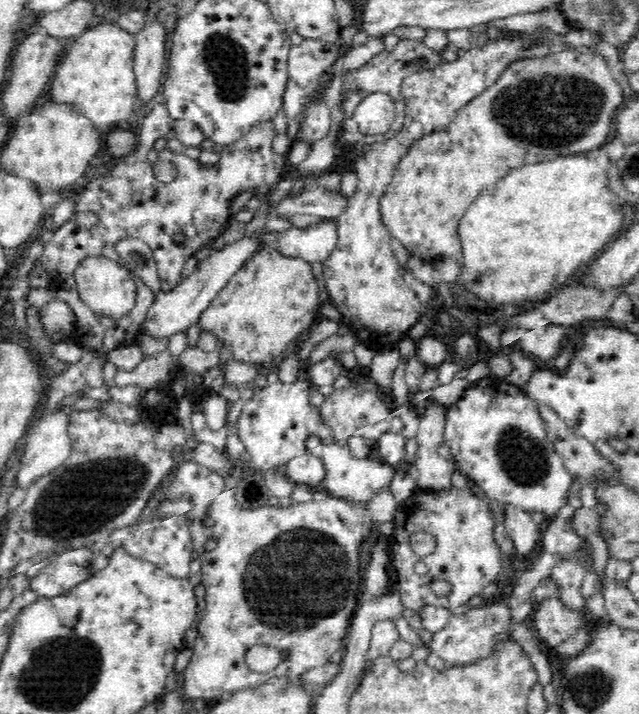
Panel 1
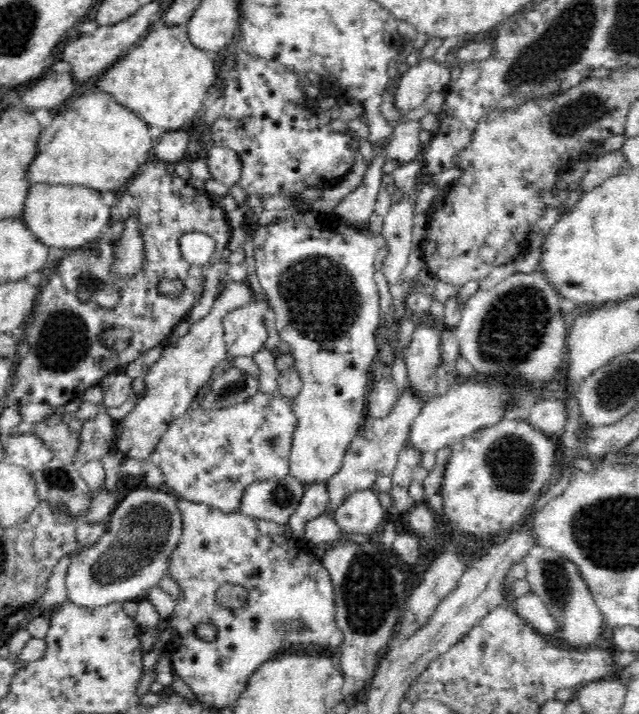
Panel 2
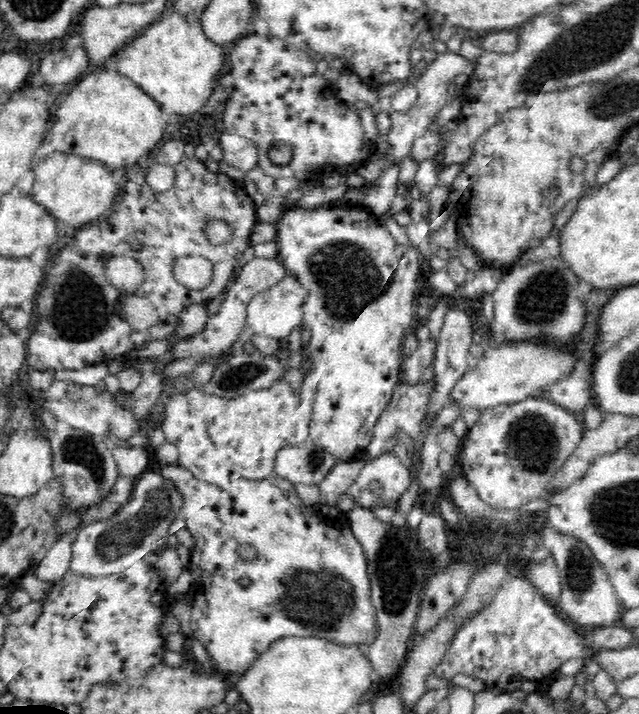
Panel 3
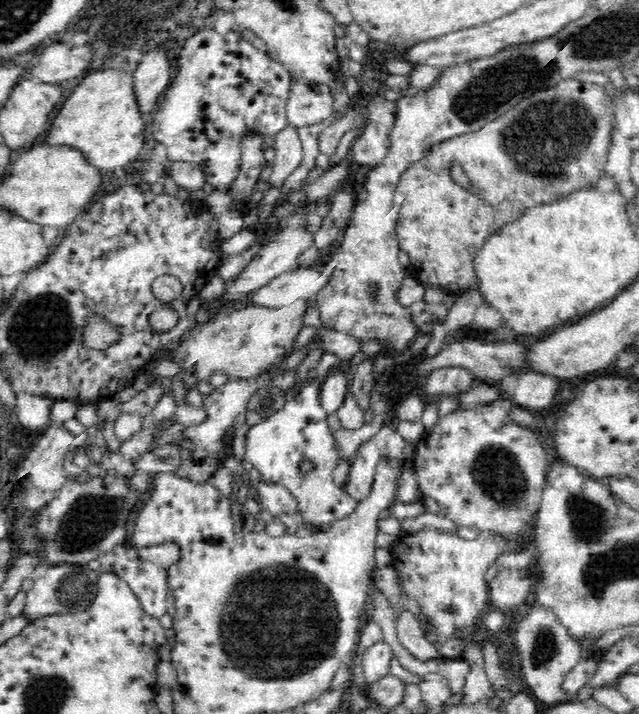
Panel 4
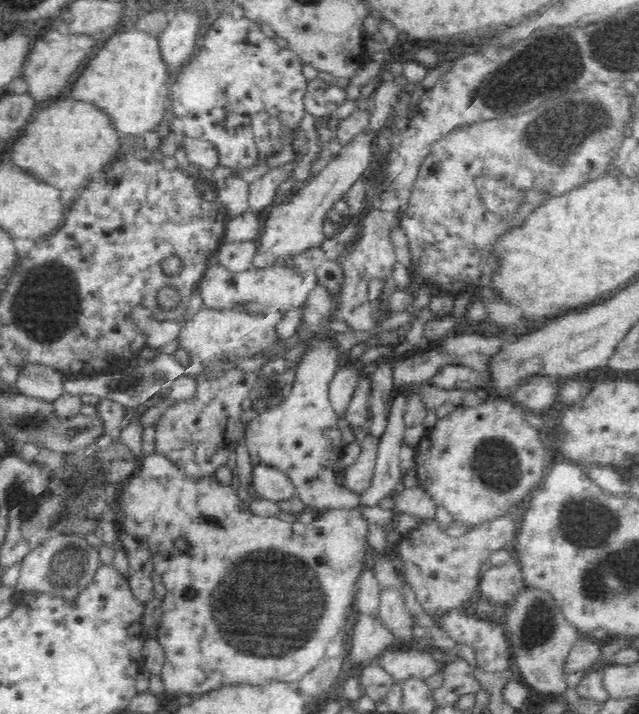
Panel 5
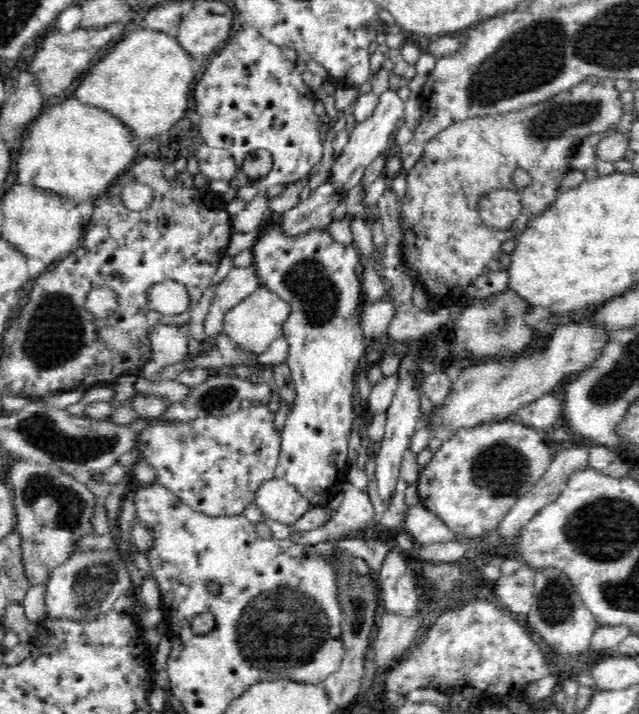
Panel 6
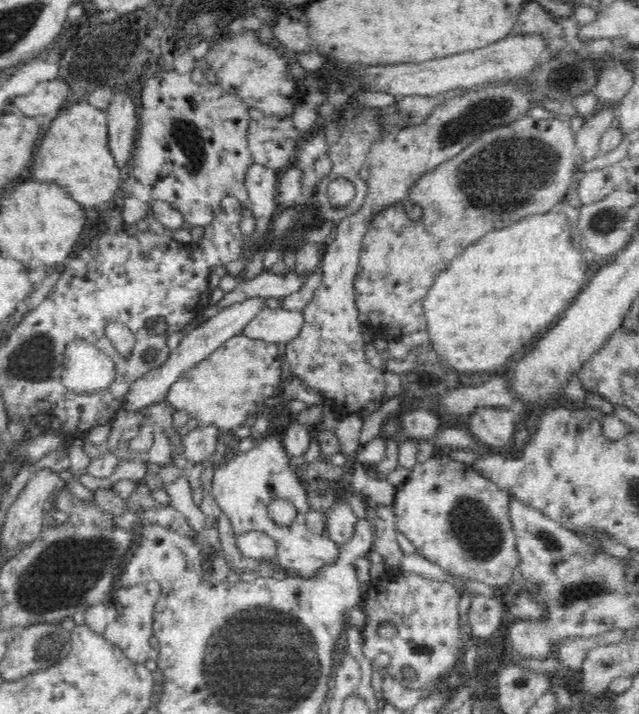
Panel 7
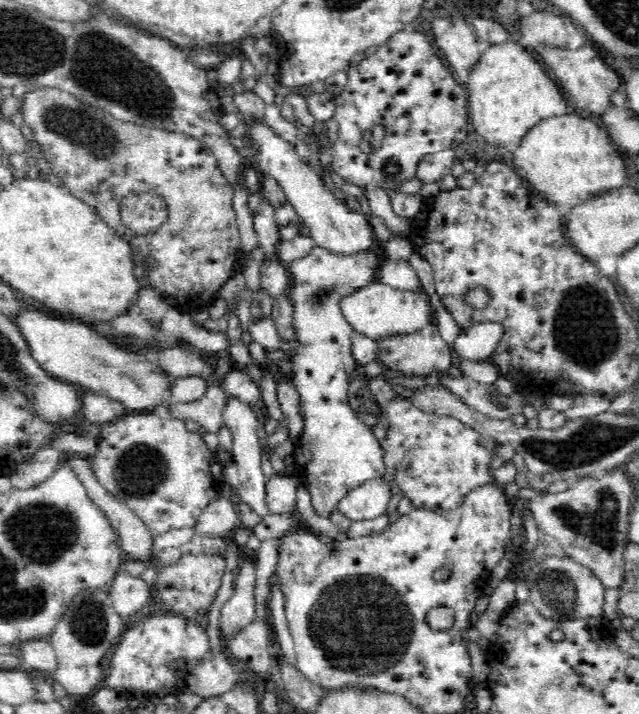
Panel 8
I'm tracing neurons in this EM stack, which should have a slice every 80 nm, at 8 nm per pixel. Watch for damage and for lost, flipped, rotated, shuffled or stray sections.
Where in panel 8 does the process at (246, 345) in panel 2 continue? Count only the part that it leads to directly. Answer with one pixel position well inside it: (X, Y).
(374, 310)

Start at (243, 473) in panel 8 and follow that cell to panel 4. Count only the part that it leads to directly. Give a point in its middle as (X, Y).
(259, 627)

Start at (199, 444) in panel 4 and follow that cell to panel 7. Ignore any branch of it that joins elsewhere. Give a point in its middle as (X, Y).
(199, 446)

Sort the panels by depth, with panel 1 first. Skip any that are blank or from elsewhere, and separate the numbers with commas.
1, 7, 4, 5, 8, 6, 3, 2

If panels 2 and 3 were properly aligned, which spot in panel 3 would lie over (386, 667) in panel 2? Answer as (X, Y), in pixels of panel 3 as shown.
(419, 649)

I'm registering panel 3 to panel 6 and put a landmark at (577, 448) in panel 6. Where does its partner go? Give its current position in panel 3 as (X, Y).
(601, 430)

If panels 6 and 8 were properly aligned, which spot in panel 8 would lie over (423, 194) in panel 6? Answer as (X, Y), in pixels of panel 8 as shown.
(208, 204)

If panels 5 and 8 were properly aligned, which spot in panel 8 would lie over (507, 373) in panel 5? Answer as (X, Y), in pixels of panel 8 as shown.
(137, 383)

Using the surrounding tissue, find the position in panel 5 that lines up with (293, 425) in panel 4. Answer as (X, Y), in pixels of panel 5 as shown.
(291, 417)

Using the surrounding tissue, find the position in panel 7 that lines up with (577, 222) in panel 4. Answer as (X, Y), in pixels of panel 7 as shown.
(533, 240)

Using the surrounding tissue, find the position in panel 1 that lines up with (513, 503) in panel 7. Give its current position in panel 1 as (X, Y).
(562, 422)

